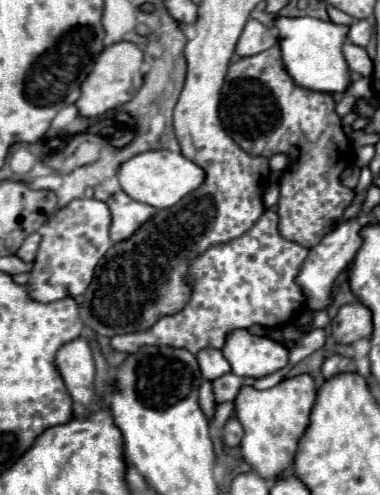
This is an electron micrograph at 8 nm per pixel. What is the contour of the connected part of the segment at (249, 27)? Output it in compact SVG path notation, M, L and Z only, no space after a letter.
M251 19L251 21L247 21L247 25L243 29L235 51L237 51L237 55L247 57L247 55L257 55L261 51L267 51L275 43L277 43L275 29L269 29L269 27L261 25L259 21Z

